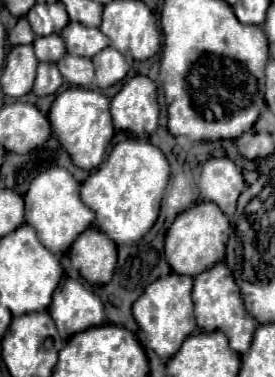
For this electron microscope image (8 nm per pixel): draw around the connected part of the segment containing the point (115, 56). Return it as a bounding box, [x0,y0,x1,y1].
[93,48,129,88]

